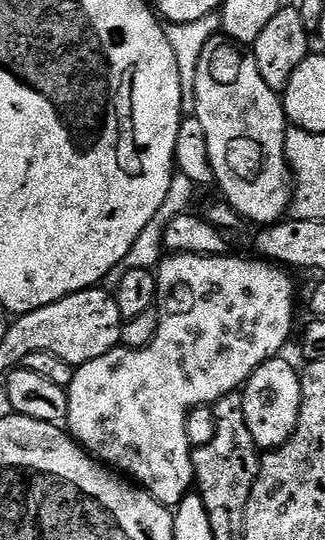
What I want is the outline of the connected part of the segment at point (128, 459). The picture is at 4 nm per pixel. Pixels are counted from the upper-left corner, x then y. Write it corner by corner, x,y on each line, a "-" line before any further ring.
177,252
164,255
157,267
159,278
159,298
157,307
161,314
161,326
157,330
157,338
144,348
114,348
109,354
101,358
93,358
93,362
85,362
75,369
75,377
71,387
67,389
69,398
69,414
65,421
71,439
83,446
96,460
106,467
130,478
136,485
148,492
158,504
163,504
172,510
178,508
179,503
187,497
195,484
195,467
191,461
193,445
189,431
189,417
193,408
213,406
223,396
230,392
237,392
247,383
247,379
267,360
276,359
279,352
287,344
291,331
295,328
295,280
286,267
263,258
246,260
243,256
202,256
201,254
185,254

